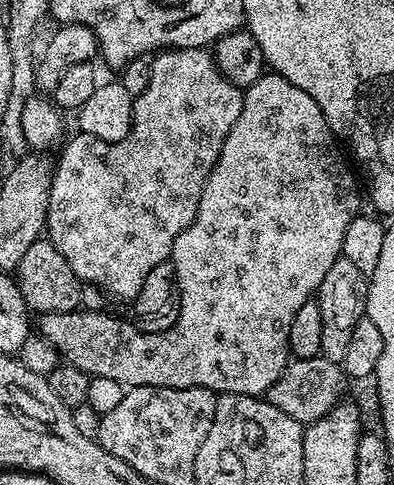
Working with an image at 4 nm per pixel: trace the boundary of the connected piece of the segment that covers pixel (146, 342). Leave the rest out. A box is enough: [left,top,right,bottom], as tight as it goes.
[40,72,363,396]

